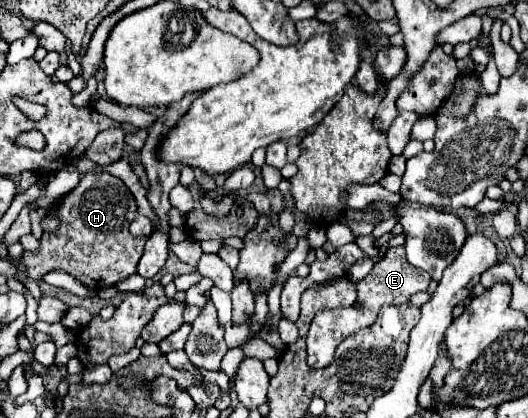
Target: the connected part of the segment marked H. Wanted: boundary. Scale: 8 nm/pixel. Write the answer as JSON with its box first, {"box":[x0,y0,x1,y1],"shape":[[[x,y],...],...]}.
{"box":[19,172,145,292],"shape":[[[109,172],[85,174],[79,186],[69,192],[57,208],[57,218],[61,220],[59,232],[43,234],[39,252],[23,252],[19,262],[25,266],[31,280],[45,276],[49,270],[65,270],[95,292],[105,286],[115,286],[135,274],[137,262],[143,254],[145,238],[133,238],[127,234],[129,220],[133,220],[135,214],[135,198],[119,178]]]}

